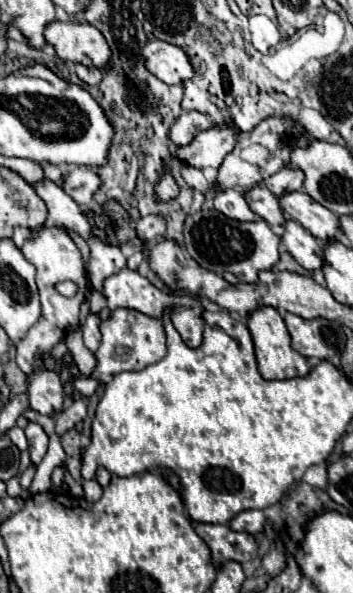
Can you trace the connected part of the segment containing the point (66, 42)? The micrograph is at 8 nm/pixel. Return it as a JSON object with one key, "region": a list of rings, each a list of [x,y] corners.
{"region":[[[57,20],[47,26],[45,38],[63,60],[71,60],[89,68],[113,66],[113,54],[105,36],[89,24]]]}

